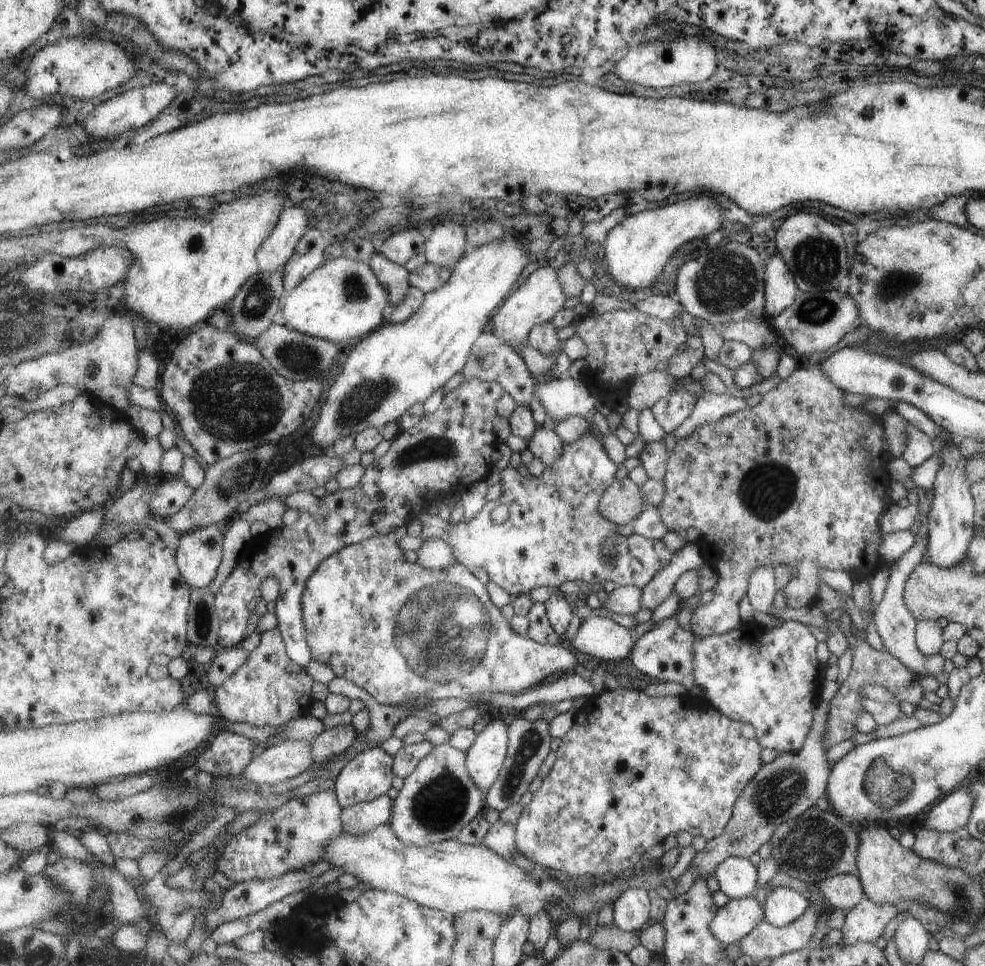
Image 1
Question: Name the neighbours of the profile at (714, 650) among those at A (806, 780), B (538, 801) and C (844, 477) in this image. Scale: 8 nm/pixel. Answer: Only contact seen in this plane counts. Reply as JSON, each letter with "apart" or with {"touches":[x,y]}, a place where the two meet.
{"A":{"touches":[788,750]},"B":{"touches":[735,720]},"C":{"touches":[722,633]}}

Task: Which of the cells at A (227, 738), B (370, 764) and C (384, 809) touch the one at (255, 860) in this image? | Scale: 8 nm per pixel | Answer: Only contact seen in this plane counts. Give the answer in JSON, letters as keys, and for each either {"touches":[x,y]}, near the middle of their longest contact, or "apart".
{"A":"apart","B":{"touches":[338,798]},"C":{"touches":[342,820]}}

